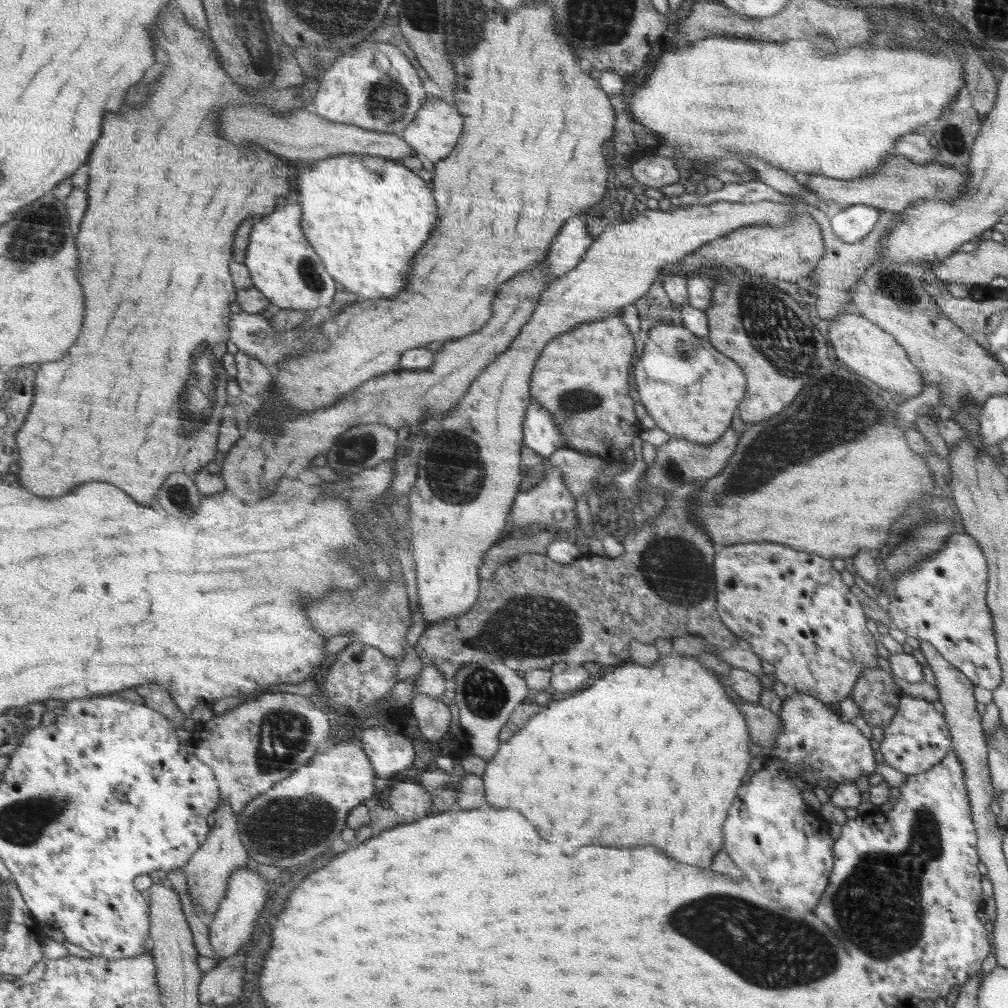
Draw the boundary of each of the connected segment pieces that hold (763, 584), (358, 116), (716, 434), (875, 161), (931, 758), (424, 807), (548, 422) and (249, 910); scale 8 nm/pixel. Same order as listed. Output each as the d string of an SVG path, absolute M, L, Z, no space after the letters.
M747 542L734 544L720 548L715 558L716 587L718 588L718 613L724 623L742 640L750 644L751 651L765 664L773 664L775 677L785 684L791 691L800 691L814 698L820 699L823 703L831 704L846 699L854 688L856 681L860 678L864 668L876 668L876 642L872 634L866 628L866 615L862 610L860 601L850 592L848 586L840 580L841 572L834 572L832 562L826 558L818 558L816 554L806 551L794 550L792 547L781 545L777 542Z
M369 40L342 52L320 76L316 96L312 100L314 114L381 133L401 134L430 95L424 90L416 69L399 47Z
M671 322L659 324L649 330L648 342L644 345L644 352L634 366L635 392L646 412L650 414L656 426L671 434L672 438L682 438L696 443L712 443L719 440L726 433L736 406L746 394L746 380L738 364L726 356L722 356L716 348L712 348L702 337L694 336L686 327L673 326Z
M711 36L696 43L680 43L674 50L666 50L663 47L663 55L658 62L654 61L652 73L648 73L643 86L634 89L630 104L628 104L628 112L632 114L632 118L636 122L643 124L647 129L653 130L655 135L660 138L662 144L666 146L674 146L676 154L691 158L694 165L705 166L706 162L718 162L724 158L726 154L750 154L750 156L763 158L770 166L783 168L790 174L821 174L838 180L847 180L853 178L864 178L880 165L884 165L887 158L894 155L894 146L898 142L898 136L914 132L916 128L924 126L926 122L930 122L932 118L936 120L942 110L947 108L947 112L951 112L951 107L956 102L962 86L966 85L964 79L964 62L963 54L960 52L958 42L940 42L936 45L922 45L914 47L896 46L896 48L864 48L864 44L860 44L862 48L848 48L848 50L838 50L832 56L822 56L819 46L813 40L799 39L786 43L768 43L765 41L738 39L729 37Z
M902 694L894 718L886 726L884 739L878 744L885 764L906 775L922 774L934 768L947 756L954 741L951 739L950 727L944 713L936 710L932 703L924 698Z
M395 781L388 794L388 804L398 816L401 816L403 823L411 823L432 814L435 794L417 781Z
M531 402L524 417L524 446L542 457L567 448L566 438L559 430L554 414L539 402Z
M243 866L232 875L228 896L216 916L209 921L211 944L217 958L226 960L236 956L243 947L250 944L258 912L264 908L264 902L268 896L268 888L270 888L268 880L262 879L258 873L254 873L247 866Z

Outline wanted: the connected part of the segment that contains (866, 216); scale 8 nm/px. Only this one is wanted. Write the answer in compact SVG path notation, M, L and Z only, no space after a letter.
M850 205L831 218L836 236L847 243L862 240L878 222L882 210L870 205Z

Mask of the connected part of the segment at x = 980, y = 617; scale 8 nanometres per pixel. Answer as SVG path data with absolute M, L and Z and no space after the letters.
M956 532L947 538L940 552L893 578L889 586L891 603L887 613L895 628L906 636L935 646L977 687L993 691L999 688L1003 676L993 631L993 616L986 601L987 585L986 557L978 541L966 532Z

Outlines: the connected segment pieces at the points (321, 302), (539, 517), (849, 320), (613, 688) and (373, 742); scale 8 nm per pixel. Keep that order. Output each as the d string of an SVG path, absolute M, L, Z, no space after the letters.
M298 204L276 206L266 216L256 219L255 226L250 234L250 249L247 254L248 270L256 287L267 299L281 309L315 310L319 306L328 306L336 294L336 281L326 272L321 258L312 249L304 230L302 229L302 207Z
M552 466L552 468L546 469L540 483L515 498L515 510L512 511L510 530L542 527L553 531L568 531L572 535L579 524L576 498L566 489L562 471L558 467Z
M851 309L835 316L830 322L828 338L831 338L833 352L848 370L854 372L854 376L877 384L887 394L897 393L907 399L922 392L923 377L918 367L911 361L904 347L883 327Z
M675 651L666 657L659 657L652 666L626 662L620 664L613 672L596 674L596 680L588 688L577 690L570 697L552 700L542 711L531 716L519 732L501 743L493 757L487 760L487 767L482 776L485 802L488 802L486 805L494 808L514 808L520 810L520 814L528 814L528 818L536 822L536 830L540 830L540 834L544 834L548 842L560 844L566 854L574 854L576 848L588 844L620 846L620 848L650 844L650 846L658 846L658 850L664 850L664 854L672 854L672 858L676 858L678 862L688 862L694 866L708 868L715 854L722 850L722 844L726 840L723 826L729 815L728 808L736 799L736 790L742 788L742 778L752 760L748 754L748 737L751 728L742 711L738 709L738 705L728 697L724 687L716 679L717 675L717 672L711 668L702 666L695 656L680 655Z
M373 726L361 732L357 742L369 755L370 761L375 769L375 774L379 776L379 778L389 779L396 772L412 766L414 746L412 745L411 738L408 738L408 736L404 734L400 734L386 727Z

